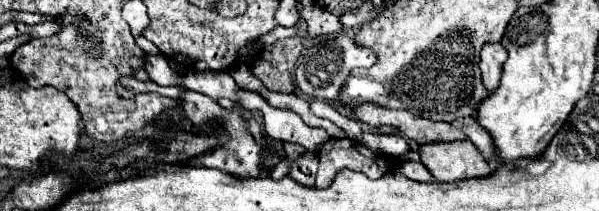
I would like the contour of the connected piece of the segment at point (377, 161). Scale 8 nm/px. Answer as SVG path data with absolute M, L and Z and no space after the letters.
M350 138L328 140L318 152L318 160L320 160L316 176L318 188L330 186L334 174L342 168L362 172L368 178L380 178L386 174L386 164L392 164L392 158L376 154L370 148L366 148L362 142Z

